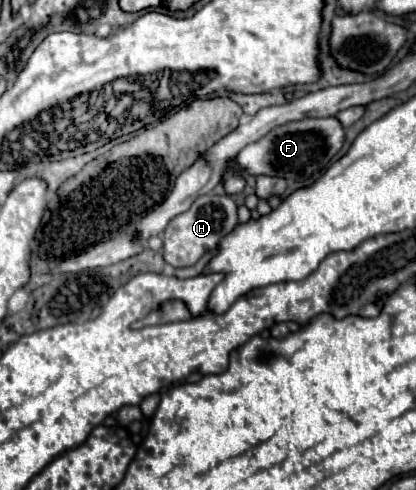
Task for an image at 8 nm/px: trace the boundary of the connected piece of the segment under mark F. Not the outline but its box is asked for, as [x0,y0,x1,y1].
[238,116,346,186]

